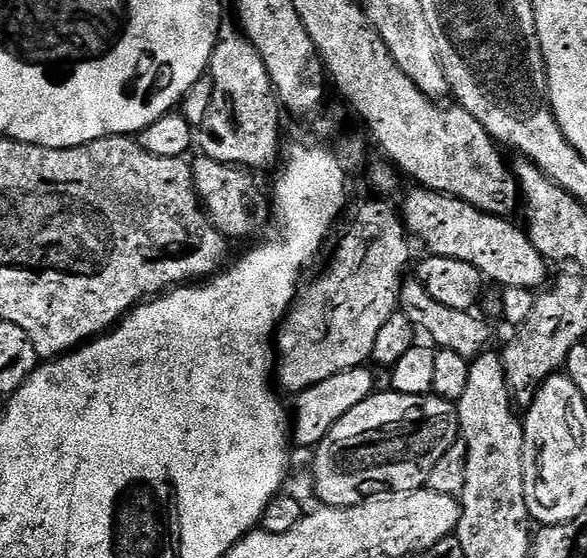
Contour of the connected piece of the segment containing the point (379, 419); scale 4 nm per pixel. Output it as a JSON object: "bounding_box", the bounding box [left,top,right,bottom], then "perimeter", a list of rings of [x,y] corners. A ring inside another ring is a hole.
{"bounding_box":[312,391,460,506],"perimeter":[[[377,391],[358,403],[358,407],[342,415],[330,435],[315,446],[316,462],[312,465],[312,473],[316,476],[316,493],[325,506],[357,505],[365,497],[377,497],[380,493],[413,493],[415,489],[425,488],[430,471],[434,471],[434,463],[438,463],[460,437],[460,411],[453,402],[435,395],[415,397],[387,392]]]}

